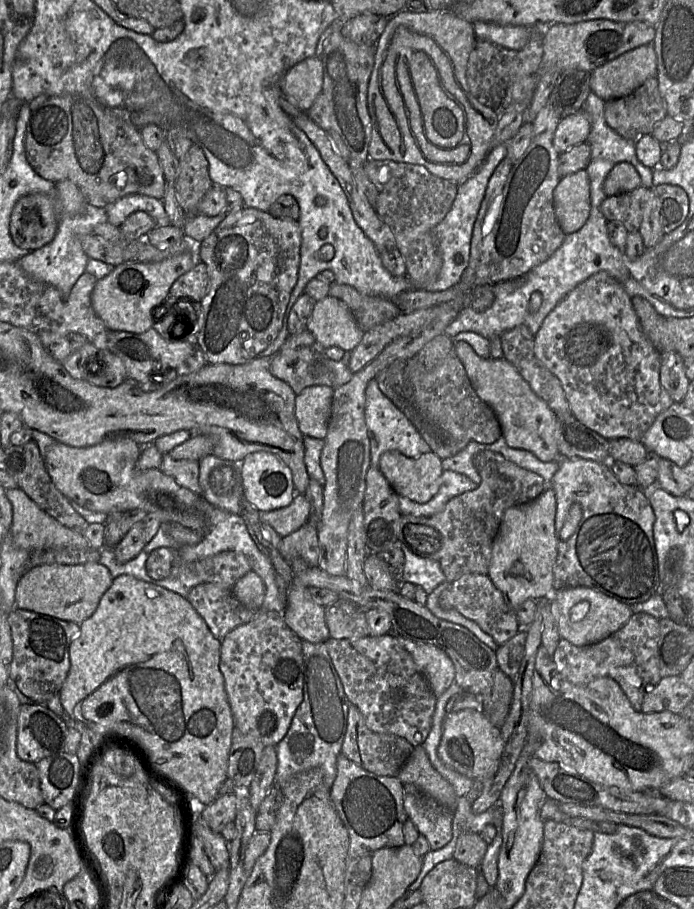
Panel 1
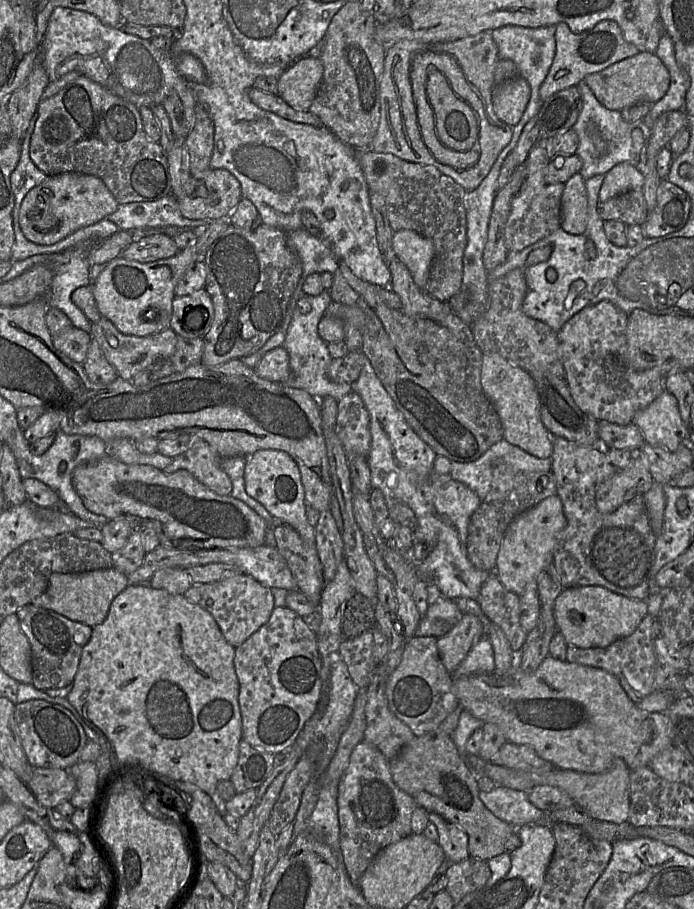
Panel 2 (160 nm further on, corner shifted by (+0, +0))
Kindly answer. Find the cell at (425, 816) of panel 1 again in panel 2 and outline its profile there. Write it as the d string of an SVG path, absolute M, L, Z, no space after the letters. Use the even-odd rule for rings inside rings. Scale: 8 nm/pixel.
M429 812L429 822L436 826L437 843L443 849L449 862L457 863L470 857L468 836L464 830L434 812Z

